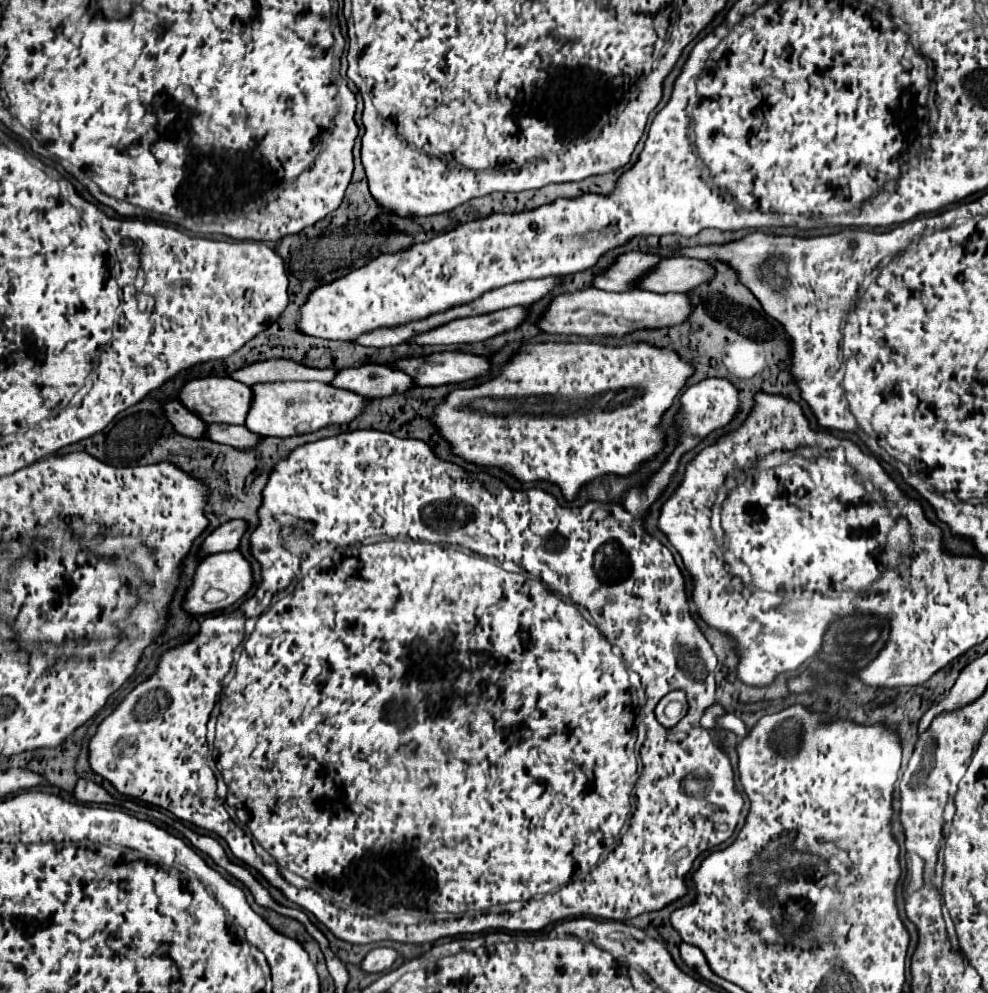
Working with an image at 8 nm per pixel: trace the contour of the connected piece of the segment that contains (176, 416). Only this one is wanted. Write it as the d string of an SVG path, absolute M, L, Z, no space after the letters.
M168 400L164 404L166 416L170 418L170 424L174 426L174 430L182 436L190 436L190 438L202 438L206 424L194 416L190 410L186 410L178 400Z

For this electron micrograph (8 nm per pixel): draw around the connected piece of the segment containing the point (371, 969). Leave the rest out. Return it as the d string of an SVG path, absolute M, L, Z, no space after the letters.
M374 948L362 960L360 968L366 974L378 974L378 972L386 972L394 964L394 960L396 960L396 952L392 948Z

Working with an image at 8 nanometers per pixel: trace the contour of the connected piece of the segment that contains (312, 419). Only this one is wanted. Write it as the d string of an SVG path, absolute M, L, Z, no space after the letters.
M268 382L252 386L254 402L250 404L248 416L246 416L246 428L260 436L296 436L314 432L318 428L324 428L328 424L346 424L354 420L360 410L366 406L366 398L348 392L348 390L336 390L322 382Z

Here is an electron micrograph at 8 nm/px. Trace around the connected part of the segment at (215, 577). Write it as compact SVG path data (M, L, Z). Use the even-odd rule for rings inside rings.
M240 550L234 552L220 552L220 554L212 554L206 560L202 560L194 572L192 578L192 586L188 588L182 608L186 614L190 616L202 616L202 614L212 614L212 612L220 612L228 606L232 606L236 600L240 600L252 586L252 570L248 560L240 554ZM210 590L218 590L224 594L224 598L208 598L206 594Z

